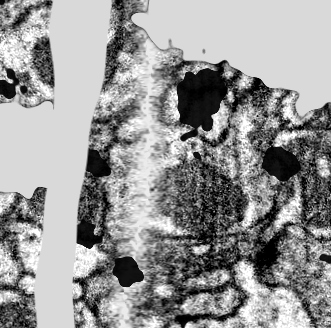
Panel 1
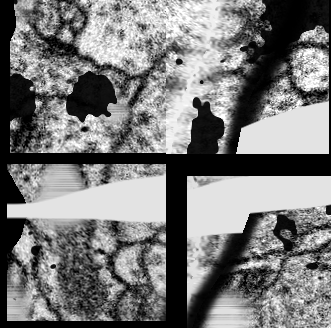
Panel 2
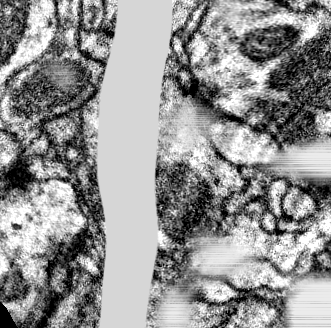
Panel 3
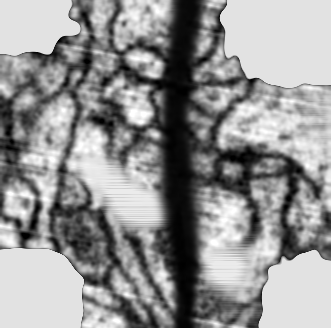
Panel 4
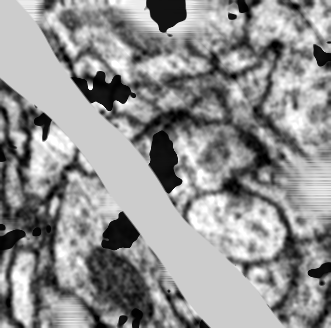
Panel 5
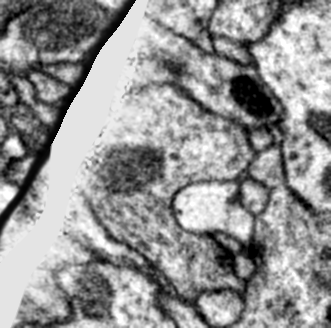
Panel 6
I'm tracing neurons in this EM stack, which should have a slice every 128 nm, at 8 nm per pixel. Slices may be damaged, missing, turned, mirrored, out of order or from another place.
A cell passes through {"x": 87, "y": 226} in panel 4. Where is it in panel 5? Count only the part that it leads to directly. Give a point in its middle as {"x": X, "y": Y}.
{"x": 15, "y": 197}

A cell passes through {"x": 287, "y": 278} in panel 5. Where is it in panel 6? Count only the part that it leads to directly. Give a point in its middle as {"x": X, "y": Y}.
{"x": 226, "y": 308}

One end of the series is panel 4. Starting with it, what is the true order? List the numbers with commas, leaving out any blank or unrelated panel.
4, 5, 2, 6, 1, 3

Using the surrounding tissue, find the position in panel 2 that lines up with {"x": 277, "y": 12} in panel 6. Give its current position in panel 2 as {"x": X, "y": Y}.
{"x": 94, "y": 42}

